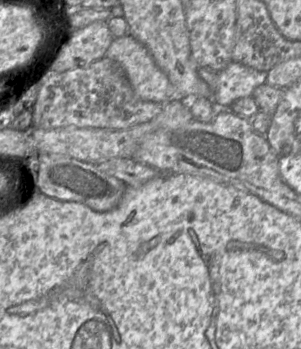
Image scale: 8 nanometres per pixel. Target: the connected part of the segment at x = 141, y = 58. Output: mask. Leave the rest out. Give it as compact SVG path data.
M131 35L114 38L105 57L123 68L142 100L165 104L175 98L175 89L167 75L157 66L148 49Z

